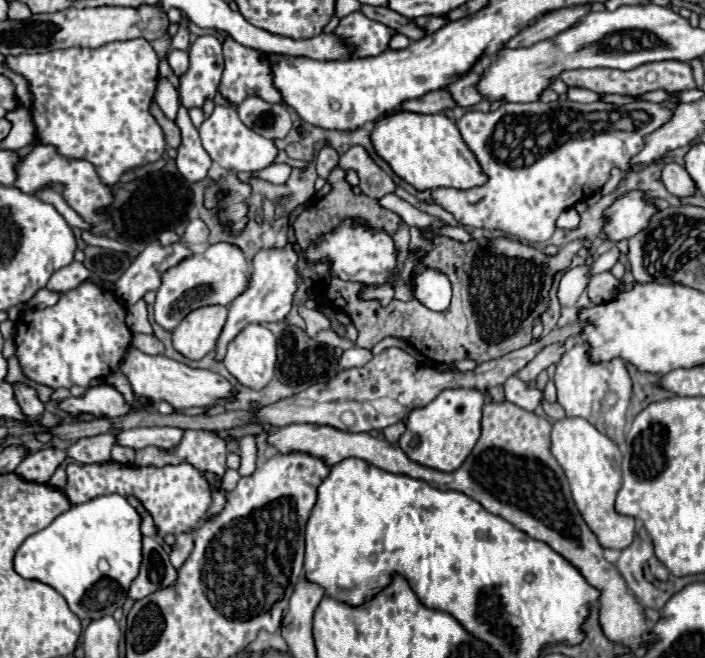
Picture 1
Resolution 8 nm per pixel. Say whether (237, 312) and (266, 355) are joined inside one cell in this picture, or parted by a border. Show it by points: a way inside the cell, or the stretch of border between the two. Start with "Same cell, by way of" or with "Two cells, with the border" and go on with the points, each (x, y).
Two cells, with the border (223, 361), (224, 356), (227, 352), (228, 344), (248, 324), (259, 322), (261, 325), (268, 325)

